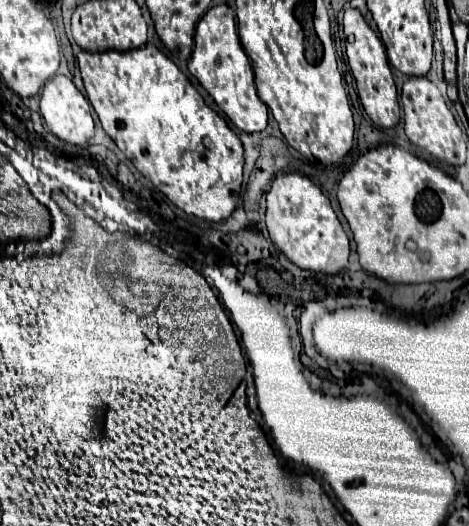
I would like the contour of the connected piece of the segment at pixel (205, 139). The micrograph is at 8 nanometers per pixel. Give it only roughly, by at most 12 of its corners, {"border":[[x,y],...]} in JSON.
{"border":[[150,43],[80,51],[104,131],[188,215],[234,213],[242,143]]}

